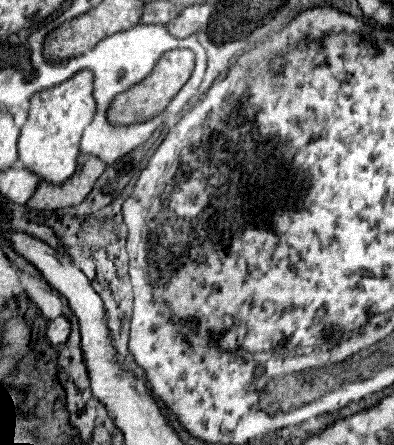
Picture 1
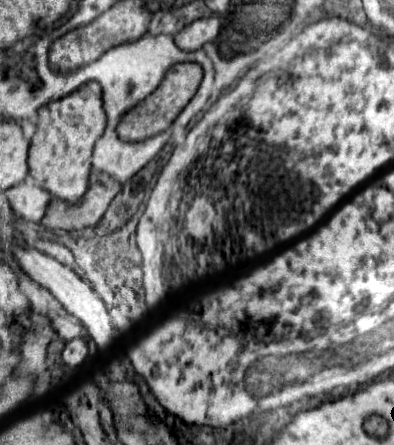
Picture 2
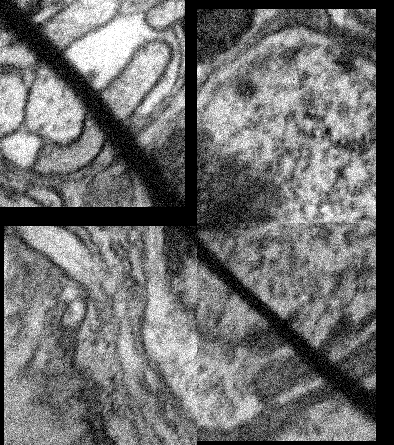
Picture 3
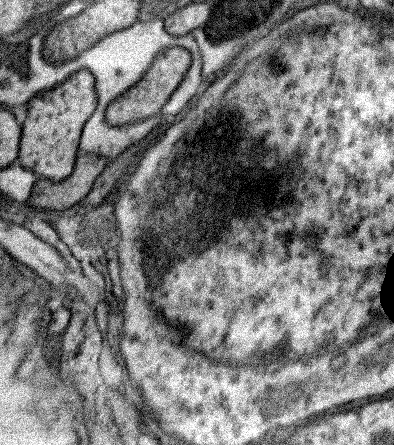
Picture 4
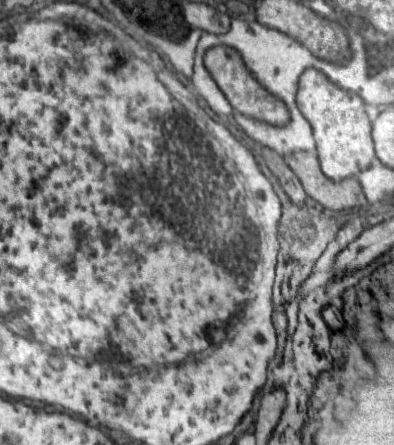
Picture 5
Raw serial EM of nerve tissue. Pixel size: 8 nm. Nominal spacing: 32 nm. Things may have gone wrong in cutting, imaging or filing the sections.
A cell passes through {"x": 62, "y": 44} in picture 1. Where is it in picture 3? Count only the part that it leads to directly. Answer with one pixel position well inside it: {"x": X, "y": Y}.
{"x": 98, "y": 8}

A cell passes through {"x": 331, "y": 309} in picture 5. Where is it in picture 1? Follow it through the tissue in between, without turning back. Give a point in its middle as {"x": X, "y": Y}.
{"x": 58, "y": 331}

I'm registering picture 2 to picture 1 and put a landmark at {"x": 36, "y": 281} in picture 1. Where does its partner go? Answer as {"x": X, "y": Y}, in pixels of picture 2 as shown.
{"x": 51, "y": 303}

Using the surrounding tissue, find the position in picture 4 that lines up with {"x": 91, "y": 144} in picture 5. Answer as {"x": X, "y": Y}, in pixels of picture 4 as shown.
{"x": 302, "y": 144}

